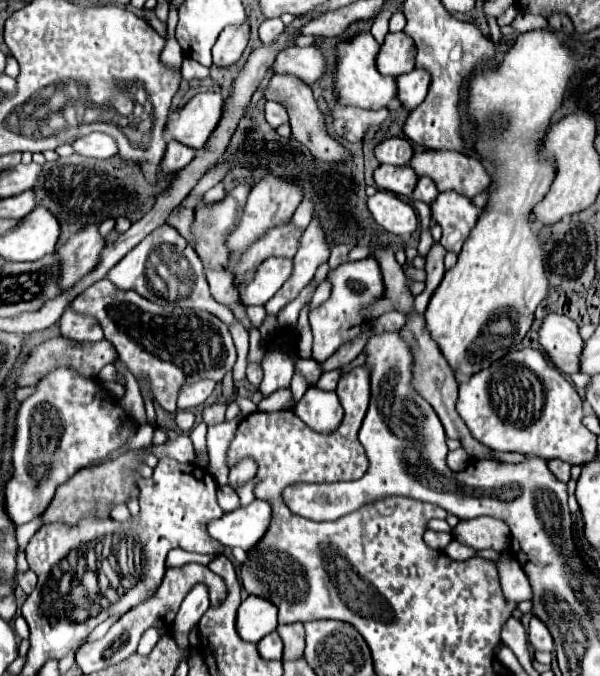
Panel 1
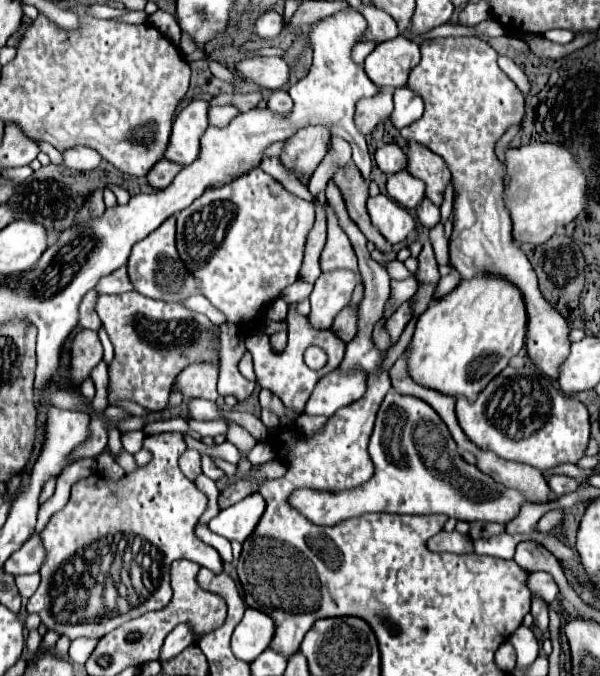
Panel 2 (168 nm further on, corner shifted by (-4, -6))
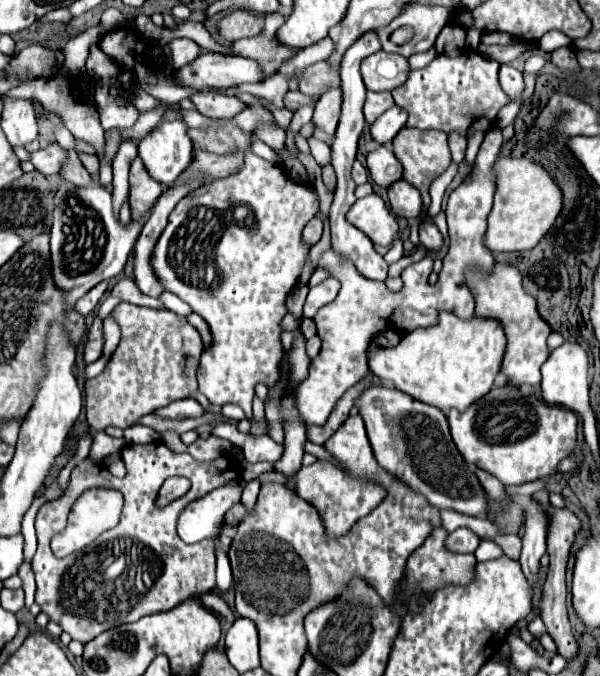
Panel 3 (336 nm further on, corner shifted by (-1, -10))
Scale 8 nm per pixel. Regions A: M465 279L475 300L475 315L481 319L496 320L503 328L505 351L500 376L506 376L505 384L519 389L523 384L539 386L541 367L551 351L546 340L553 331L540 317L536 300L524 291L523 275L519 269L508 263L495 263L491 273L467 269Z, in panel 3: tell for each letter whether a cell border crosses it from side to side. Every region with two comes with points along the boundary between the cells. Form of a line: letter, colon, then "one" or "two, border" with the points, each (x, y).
A: one

